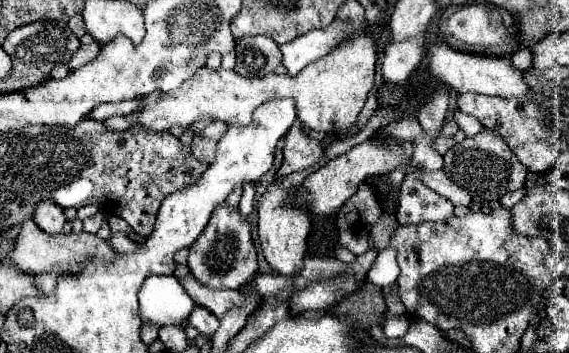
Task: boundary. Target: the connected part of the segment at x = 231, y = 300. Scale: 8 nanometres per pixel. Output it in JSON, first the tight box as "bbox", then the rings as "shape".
{"bbox":[182,277,244,319],"shape":[[[194,277],[182,279],[182,285],[194,301],[198,301],[202,307],[212,311],[218,319],[222,319],[224,313],[230,311],[232,307],[238,307],[244,303],[244,295],[240,291],[230,291],[230,289],[214,291],[210,287],[202,287]]]}

